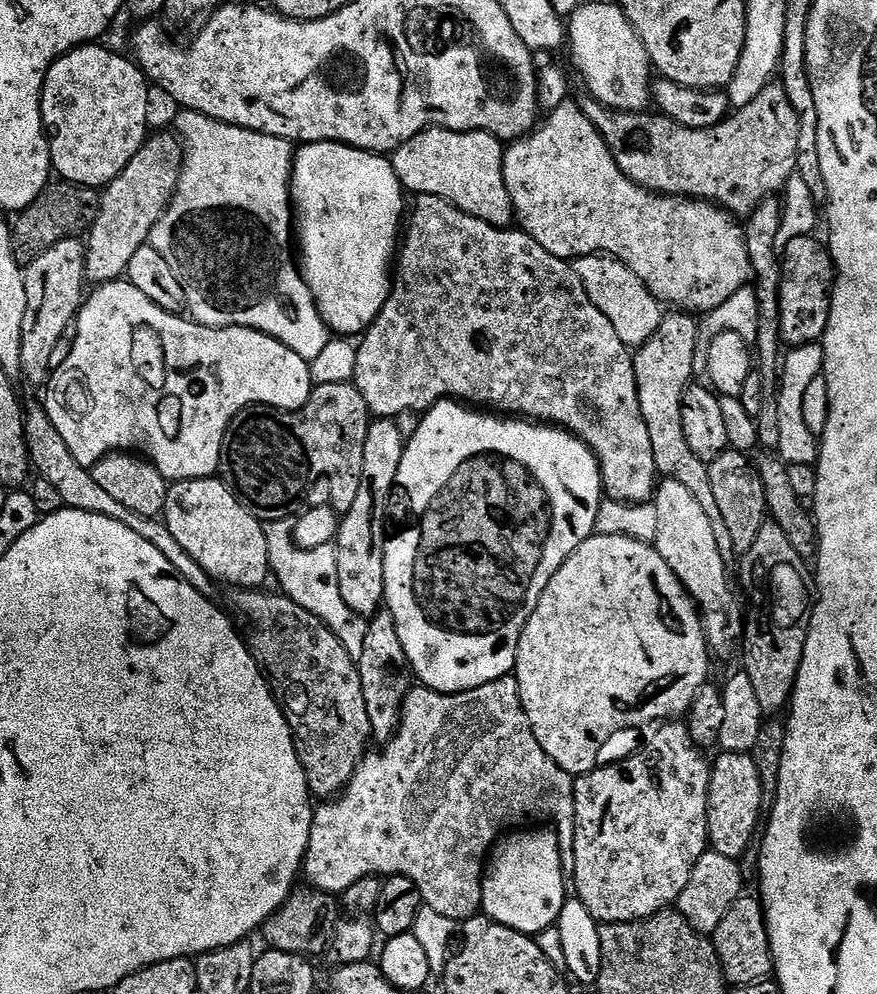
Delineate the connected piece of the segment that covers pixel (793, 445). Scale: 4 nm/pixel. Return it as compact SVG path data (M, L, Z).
M817 342L814 344L802 344L785 351L780 366L780 393L778 394L778 446L775 451L785 464L797 464L806 466L815 465L816 460L812 457L812 447L818 443L818 438L806 426L806 418L802 415L802 401L810 382L822 375L824 370L824 345Z

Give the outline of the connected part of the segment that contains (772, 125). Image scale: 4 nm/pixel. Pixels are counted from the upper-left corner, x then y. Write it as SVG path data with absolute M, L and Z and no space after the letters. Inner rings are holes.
M783 83L768 84L762 94L758 94L745 108L733 111L713 128L687 128L659 114L648 116L647 111L617 112L615 108L608 108L597 100L588 98L585 101L582 107L586 118L594 122L606 146L610 146L610 154L614 154L614 162L618 162L622 174L626 174L626 178L638 186L649 188L661 196L707 200L710 204L725 208L737 218L747 218L764 199L779 193L790 177L796 175L800 123Z

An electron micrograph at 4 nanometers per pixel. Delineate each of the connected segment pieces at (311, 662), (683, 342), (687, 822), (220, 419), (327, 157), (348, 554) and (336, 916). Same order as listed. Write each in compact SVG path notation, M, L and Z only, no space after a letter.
M237 588L231 594L232 608L236 612L241 612L244 615L244 620L253 628L256 633L252 636L252 644L250 655L255 658L256 663L260 665L263 673L268 678L268 684L272 687L272 692L276 696L276 701L280 703L281 710L284 711L286 722L292 731L294 738L294 746L298 758L302 762L302 770L306 774L306 782L308 790L312 793L317 801L327 802L340 795L344 791L344 787L350 782L350 778L356 773L356 767L364 759L370 748L372 740L372 727L370 726L370 714L366 714L366 698L362 690L362 678L357 661L352 660L350 654L347 653L346 646L343 642L333 634L328 627L318 618L314 618L314 614L310 614L310 610L302 610L302 606L298 606L298 602L294 602L289 596L284 595L279 590L273 592L264 592L260 588Z
M669 311L655 334L642 347L635 349L632 357L634 378L638 386L638 406L642 406L642 419L646 422L646 430L650 430L657 473L674 482L682 482L682 486L686 486L690 494L702 502L702 510L706 510L710 527L714 529L718 550L722 550L722 558L728 562L734 556L734 542L730 542L726 522L718 511L718 501L710 487L708 465L694 454L694 450L690 450L686 430L682 430L682 394L693 383L692 367L696 364L696 343L700 340L696 320L697 317L687 311Z
M664 722L660 728L648 740L648 745L641 752L620 760L617 764L605 763L597 766L592 772L584 776L575 777L576 785L576 833L574 834L574 870L571 875L576 879L575 895L590 910L590 914L600 924L617 924L618 922L634 922L644 920L663 908L671 908L677 903L686 890L686 882L690 882L690 874L694 874L694 866L702 854L709 851L708 842L708 787L710 786L710 774L712 766L709 757L692 741L688 733L687 723Z
M127 279L113 280L110 284L99 285L96 292L81 303L79 313L74 321L74 336L76 341L68 352L64 361L55 365L54 371L49 375L46 391L43 393L42 406L48 411L50 422L54 422L54 430L62 434L70 454L74 454L83 468L91 470L103 456L112 452L131 450L136 454L143 454L152 461L155 468L163 474L169 482L177 480L207 480L217 475L220 467L220 451L228 424L244 408L253 406L267 406L269 408L285 408L293 412L301 408L310 398L314 387L311 380L309 361L298 358L294 350L290 350L282 342L270 338L264 332L253 328L211 328L209 324L199 323L191 318L175 312L167 312L158 307L142 290L129 284Z
M338 140L299 145L294 152L290 187L294 232L298 237L298 267L306 286L322 318L337 337L359 337L376 321L376 315L388 301L393 282L390 273L394 268L394 253L402 232L400 214L406 189L400 185L398 174L387 155L367 152L341 144Z
M376 418L369 423L358 498L350 512L342 516L334 541L338 558L338 594L342 594L342 602L346 602L354 614L365 618L375 616L384 604L384 519L388 516L388 503L396 488L398 466L402 462L406 443L405 433L400 433L396 424L399 423L392 418Z
M311 886L303 887L297 887L284 899L284 905L264 924L262 935L268 943L265 945L273 952L289 952L316 958L319 952L329 951L336 928L342 919L342 904L333 893Z

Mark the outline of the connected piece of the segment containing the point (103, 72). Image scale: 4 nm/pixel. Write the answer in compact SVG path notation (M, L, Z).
M89 42L73 48L48 68L44 79L44 93L40 96L40 109L44 115L44 130L48 134L48 149L52 155L52 167L61 181L81 184L87 188L103 190L122 170L126 162L138 154L144 141L150 135L148 129L148 88L150 81L140 70L139 64L111 52L108 48L99 48L96 42Z

